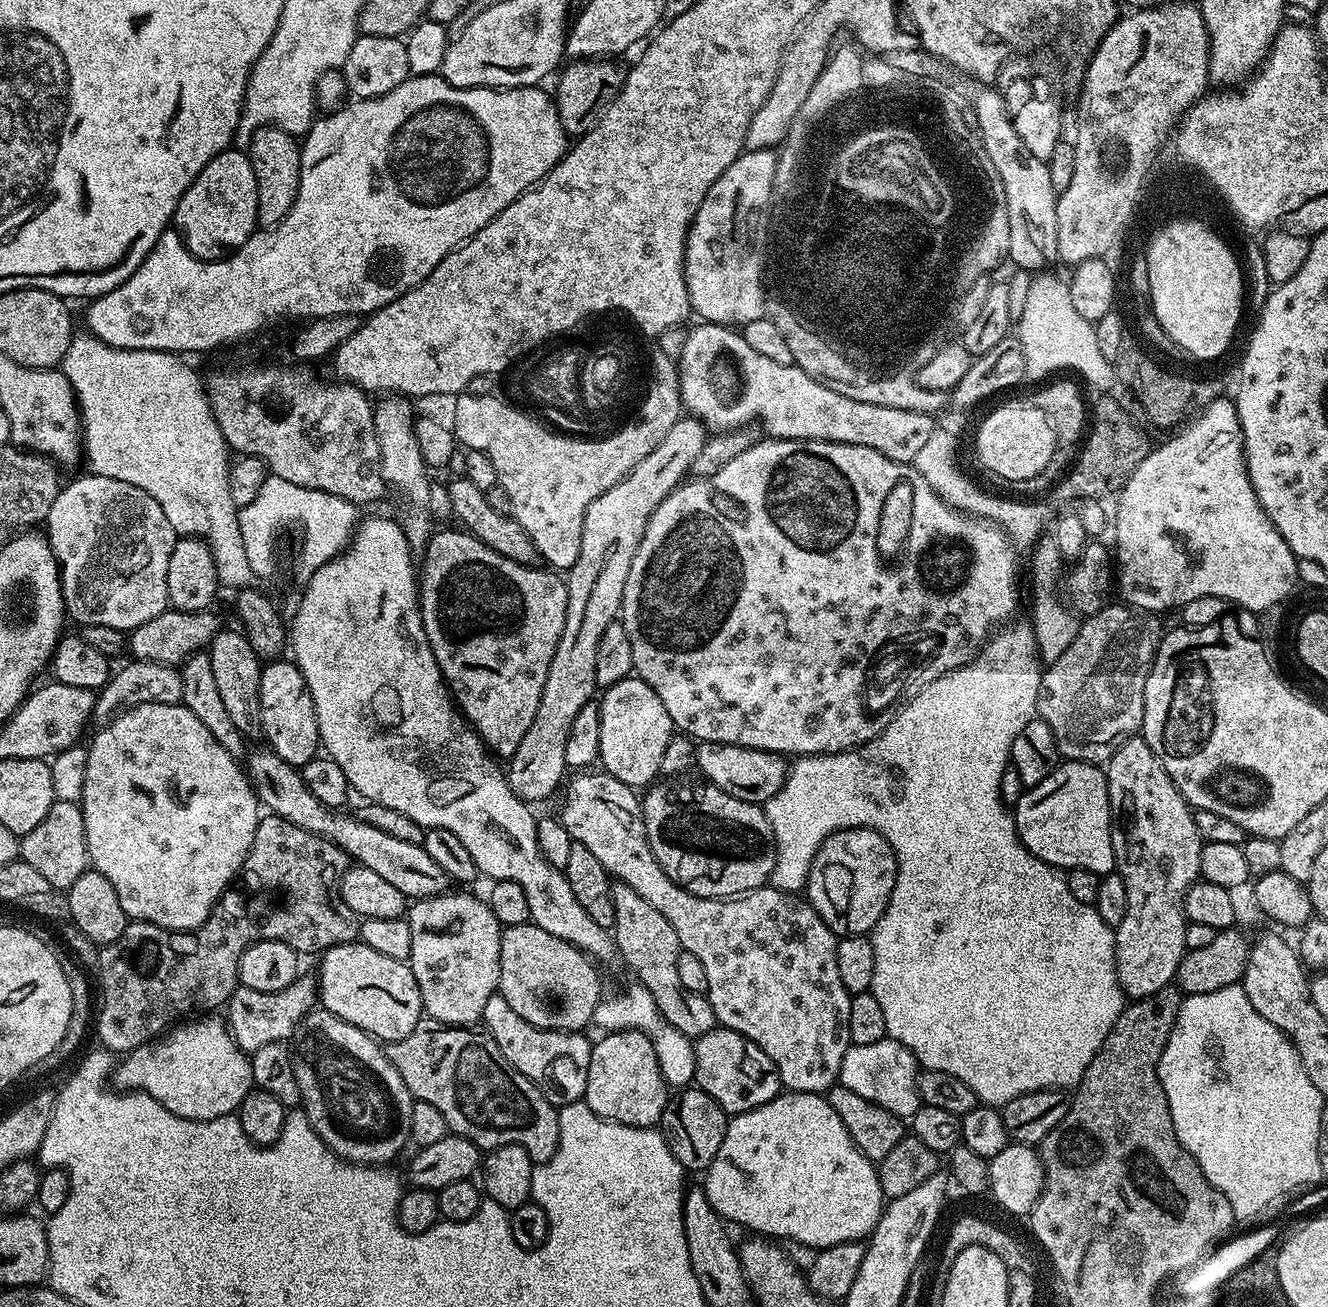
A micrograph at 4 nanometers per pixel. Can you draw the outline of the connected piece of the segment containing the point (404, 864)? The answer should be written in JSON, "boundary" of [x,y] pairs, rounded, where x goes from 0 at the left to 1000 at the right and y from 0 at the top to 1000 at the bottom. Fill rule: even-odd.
{"boundary":[[[201,571],[189,575],[190,573],[185,578],[187,598],[193,605],[193,611],[203,622],[215,626],[215,629],[221,629],[221,632],[227,632],[243,643],[252,644],[270,663],[282,666],[282,669],[294,675],[294,678],[303,681],[308,689],[333,686],[338,682],[339,674],[336,666],[333,666],[333,663],[330,663],[330,660],[321,653],[319,646],[303,644],[303,641],[296,641],[294,638],[291,638],[291,635],[279,632],[270,624],[261,624],[261,621],[247,618],[230,601],[224,585],[217,585]]]}

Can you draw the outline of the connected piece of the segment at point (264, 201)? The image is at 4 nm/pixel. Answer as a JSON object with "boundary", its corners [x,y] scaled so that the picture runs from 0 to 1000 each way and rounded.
{"boundary":[[[203,96],[195,98],[192,101],[185,116],[188,121],[188,127],[191,130],[191,139],[194,139],[194,167],[193,171],[199,176],[206,174],[214,169],[218,158],[221,158],[221,151],[224,148],[226,110],[224,105],[213,101],[207,96]]]}

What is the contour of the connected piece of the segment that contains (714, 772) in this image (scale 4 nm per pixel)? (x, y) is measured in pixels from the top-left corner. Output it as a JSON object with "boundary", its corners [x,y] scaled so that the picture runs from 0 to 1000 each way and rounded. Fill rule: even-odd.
{"boundary":[[[528,568],[524,574],[524,588],[531,594],[532,599],[541,601],[541,604],[547,604],[547,607],[553,607],[553,611],[559,611],[559,614],[575,616],[590,600],[593,594],[594,582],[585,575],[577,574],[565,574],[562,571],[550,571],[549,569]]]}

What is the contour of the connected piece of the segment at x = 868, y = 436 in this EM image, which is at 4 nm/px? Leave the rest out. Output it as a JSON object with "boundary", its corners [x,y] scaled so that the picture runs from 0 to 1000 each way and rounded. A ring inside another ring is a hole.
{"boundary":[[[525,247],[525,251],[518,251],[515,258],[514,271],[511,276],[512,282],[512,308],[519,316],[526,318],[532,327],[537,331],[549,331],[572,320],[574,327],[579,334],[585,337],[621,337],[643,341],[655,341],[661,347],[667,347],[673,353],[687,355],[691,350],[691,344],[700,336],[703,329],[703,319],[691,314],[676,314],[673,311],[658,311],[655,308],[643,308],[625,295],[619,295],[610,286],[599,279],[583,277],[571,271],[562,262],[559,253],[547,248]]]}

